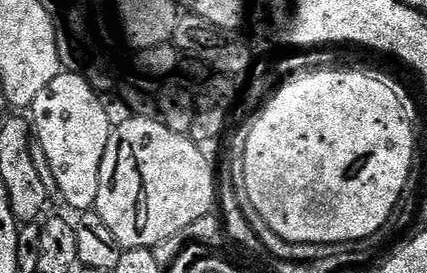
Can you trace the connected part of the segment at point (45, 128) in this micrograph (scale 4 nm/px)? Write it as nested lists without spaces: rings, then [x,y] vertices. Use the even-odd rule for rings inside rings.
[[[64,71],[54,77],[38,97],[34,97],[30,108],[34,143],[42,159],[44,154],[43,162],[50,179],[52,174],[55,194],[57,191],[64,198],[65,205],[73,207],[76,213],[91,212],[96,206],[102,157],[110,134],[104,103],[96,95],[99,95],[97,88],[91,87],[88,80],[73,71]]]

